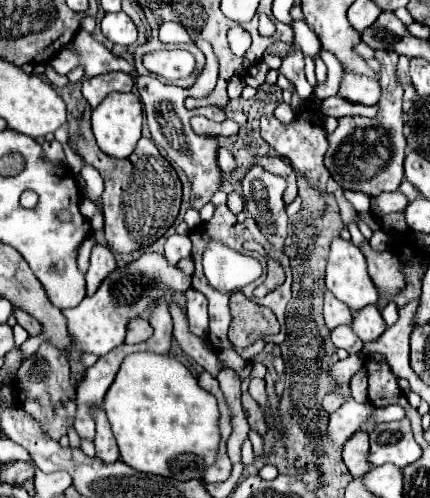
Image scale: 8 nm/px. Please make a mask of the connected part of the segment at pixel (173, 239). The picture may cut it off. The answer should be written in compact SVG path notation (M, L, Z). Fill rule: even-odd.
M172 234L172 236L166 240L164 256L166 256L172 264L178 264L178 260L190 258L190 248L192 248L192 242L190 242L188 236Z

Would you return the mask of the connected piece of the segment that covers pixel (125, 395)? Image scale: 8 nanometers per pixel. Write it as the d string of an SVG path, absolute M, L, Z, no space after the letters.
M138 352L124 358L102 408L112 424L120 458L138 472L182 482L192 478L202 480L204 466L212 466L216 460L220 442L218 402L210 392L202 390L190 370L172 356Z

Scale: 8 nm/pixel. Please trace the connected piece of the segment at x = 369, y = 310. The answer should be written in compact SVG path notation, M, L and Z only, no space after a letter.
M372 304L372 306L366 306L364 310L360 310L360 312L354 314L352 330L358 334L360 340L374 342L374 340L378 340L384 334L386 322L380 316L380 310Z

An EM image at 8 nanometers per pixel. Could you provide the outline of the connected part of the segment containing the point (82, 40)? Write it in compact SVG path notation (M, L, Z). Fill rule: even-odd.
M82 29L76 34L76 38L73 38L72 46L74 46L72 50L64 48L52 58L50 66L56 68L56 72L68 74L76 66L82 66L86 76L98 76L98 74L106 74L114 70L126 72L124 58L114 56L102 42L94 40L88 32Z

